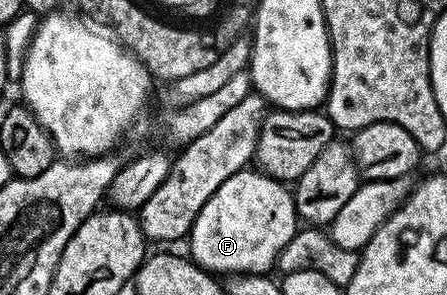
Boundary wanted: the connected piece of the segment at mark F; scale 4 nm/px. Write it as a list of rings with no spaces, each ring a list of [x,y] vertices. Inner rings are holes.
[[[257,169],[238,171],[228,177],[228,181],[224,181],[224,185],[220,185],[220,189],[216,189],[216,193],[208,197],[208,201],[204,201],[204,209],[200,209],[188,236],[188,255],[198,266],[222,277],[261,275],[277,264],[278,254],[284,249],[284,245],[288,245],[288,241],[292,241],[298,230],[300,220],[294,204],[294,192],[283,180],[274,179]]]

